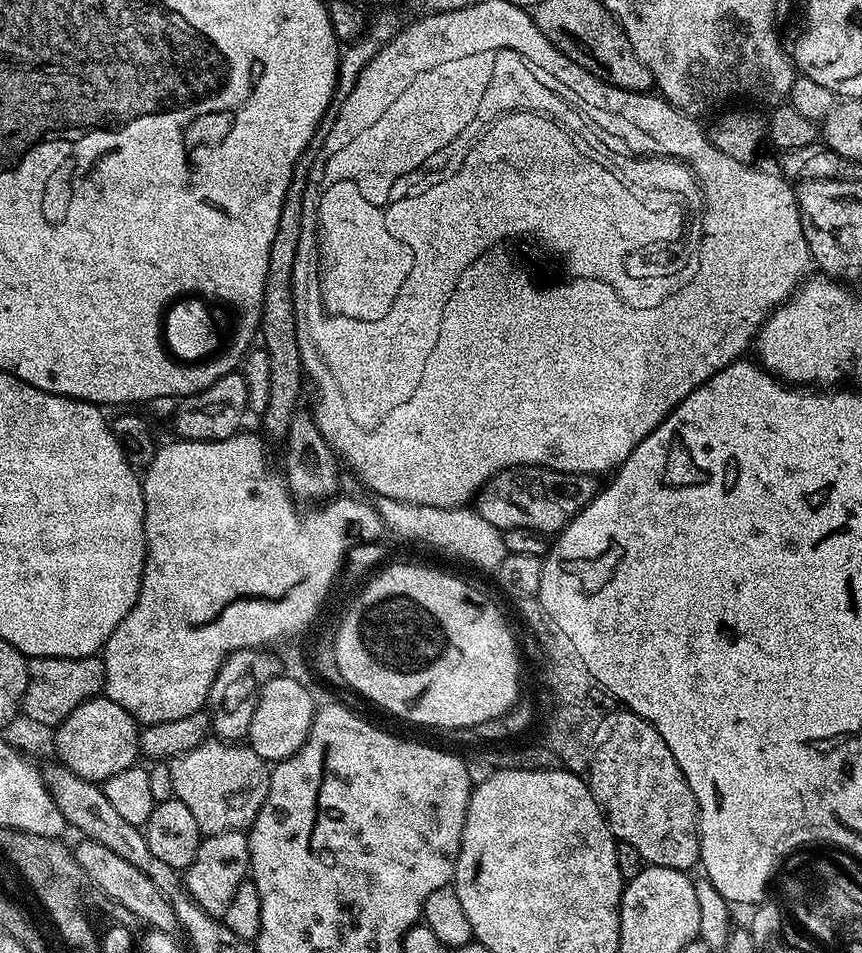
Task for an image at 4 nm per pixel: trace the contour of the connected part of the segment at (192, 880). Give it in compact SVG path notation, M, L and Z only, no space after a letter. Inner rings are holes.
M243 831L223 832L213 836L204 836L198 846L198 854L194 854L194 862L183 873L184 887L187 888L190 898L206 910L206 914L222 918L234 899L238 886L250 876L250 850L248 837Z

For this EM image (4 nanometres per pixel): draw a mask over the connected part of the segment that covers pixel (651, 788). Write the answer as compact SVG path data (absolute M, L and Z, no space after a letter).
M627 710L614 713L588 768L586 783L599 802L613 836L621 844L634 846L634 850L642 854L645 865L673 868L679 872L697 867L700 858L700 811L696 799L678 762L674 762L674 754L670 754L670 746L662 742L662 734L658 734L646 718Z

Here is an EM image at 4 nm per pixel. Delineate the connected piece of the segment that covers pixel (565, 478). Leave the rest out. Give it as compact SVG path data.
M503 468L480 485L474 497L474 511L490 526L529 528L545 534L559 534L573 516L595 498L597 477L586 472L554 472L551 468Z

